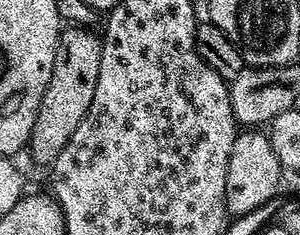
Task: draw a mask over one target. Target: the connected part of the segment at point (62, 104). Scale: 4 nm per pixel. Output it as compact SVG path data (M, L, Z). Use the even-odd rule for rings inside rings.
M85 27L62 28L55 51L55 67L51 67L51 79L47 83L47 91L43 91L27 146L27 153L33 156L35 164L52 166L59 151L67 147L67 139L81 128L95 95L95 83L99 83L100 58L101 37L98 34Z

